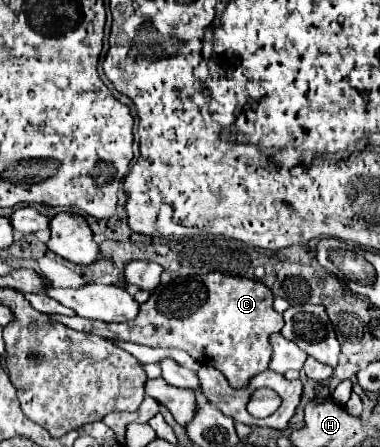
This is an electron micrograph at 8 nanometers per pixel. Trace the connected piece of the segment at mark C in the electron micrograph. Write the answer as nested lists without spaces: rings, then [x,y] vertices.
[[[209,272],[205,276],[187,276],[187,278],[173,278],[169,284],[159,286],[151,292],[149,300],[141,304],[139,314],[129,320],[129,322],[95,322],[95,320],[85,320],[81,316],[51,316],[57,322],[63,322],[69,328],[91,332],[97,336],[105,336],[111,340],[123,340],[123,342],[135,342],[143,346],[153,346],[153,348],[179,348],[185,350],[189,356],[193,356],[199,364],[213,366],[223,372],[227,382],[243,390],[253,376],[265,372],[269,368],[273,348],[269,344],[269,336],[273,332],[279,332],[283,328],[283,316],[273,310],[273,292],[259,280],[251,278],[241,278],[241,276],[231,276],[231,274],[221,274],[221,272]]]

